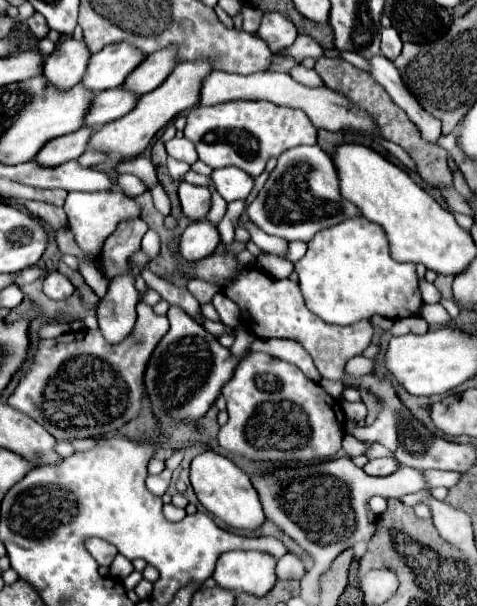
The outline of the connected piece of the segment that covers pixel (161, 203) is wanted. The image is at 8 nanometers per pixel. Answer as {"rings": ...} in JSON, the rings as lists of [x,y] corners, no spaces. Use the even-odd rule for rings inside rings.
{"rings":[[[156,184],[150,192],[152,192],[152,196],[154,196],[154,206],[156,206],[164,216],[168,216],[168,214],[170,214],[170,198],[168,198],[168,194],[164,192],[164,188],[162,188],[160,184]]]}

